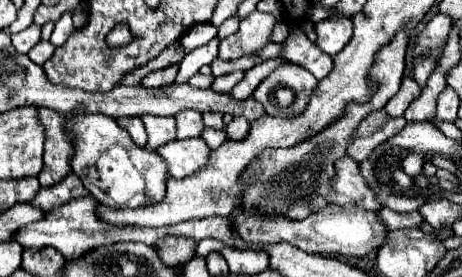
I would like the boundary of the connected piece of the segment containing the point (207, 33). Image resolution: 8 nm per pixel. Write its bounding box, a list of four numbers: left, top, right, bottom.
[179,22,217,54]

